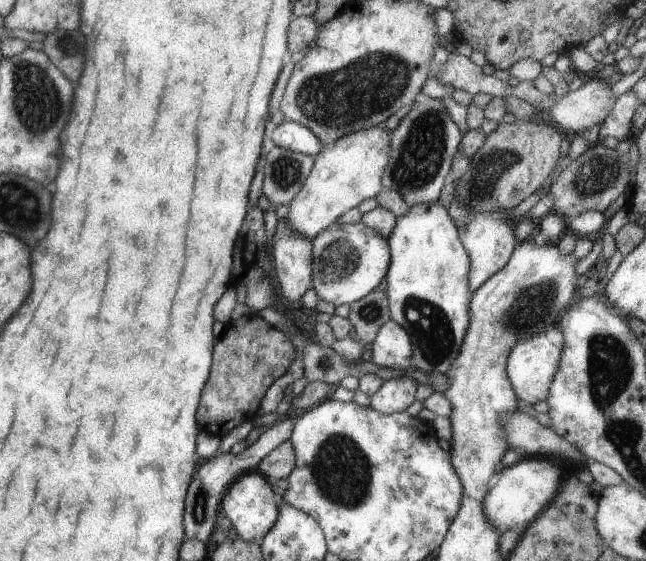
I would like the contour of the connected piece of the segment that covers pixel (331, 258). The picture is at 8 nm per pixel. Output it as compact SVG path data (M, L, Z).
M363 223L330 224L313 239L313 290L320 301L331 302L335 308L353 304L376 290L382 278L387 276L386 268L391 263L388 238Z

